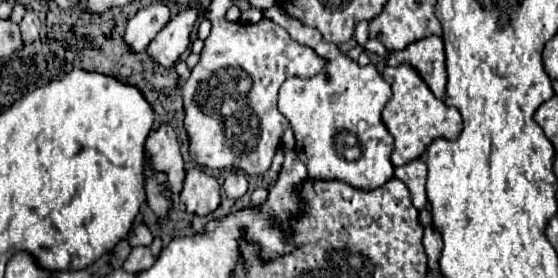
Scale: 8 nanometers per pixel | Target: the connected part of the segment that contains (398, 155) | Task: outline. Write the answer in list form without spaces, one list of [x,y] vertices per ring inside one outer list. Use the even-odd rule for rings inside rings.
[[[411,65],[385,67],[383,79],[393,89],[393,97],[383,109],[383,123],[387,125],[389,133],[395,139],[395,151],[391,153],[391,161],[395,167],[421,157],[433,139],[437,137],[455,139],[459,135],[463,127],[461,113],[455,107],[447,107],[441,99],[437,99],[427,87],[427,83],[421,79],[421,75]]]

